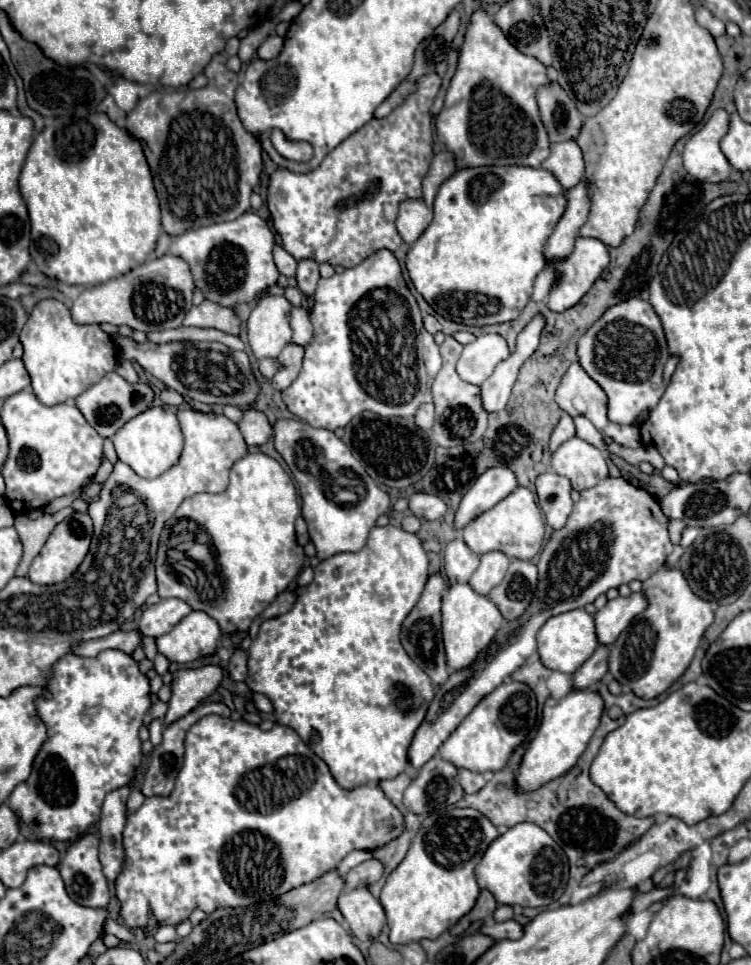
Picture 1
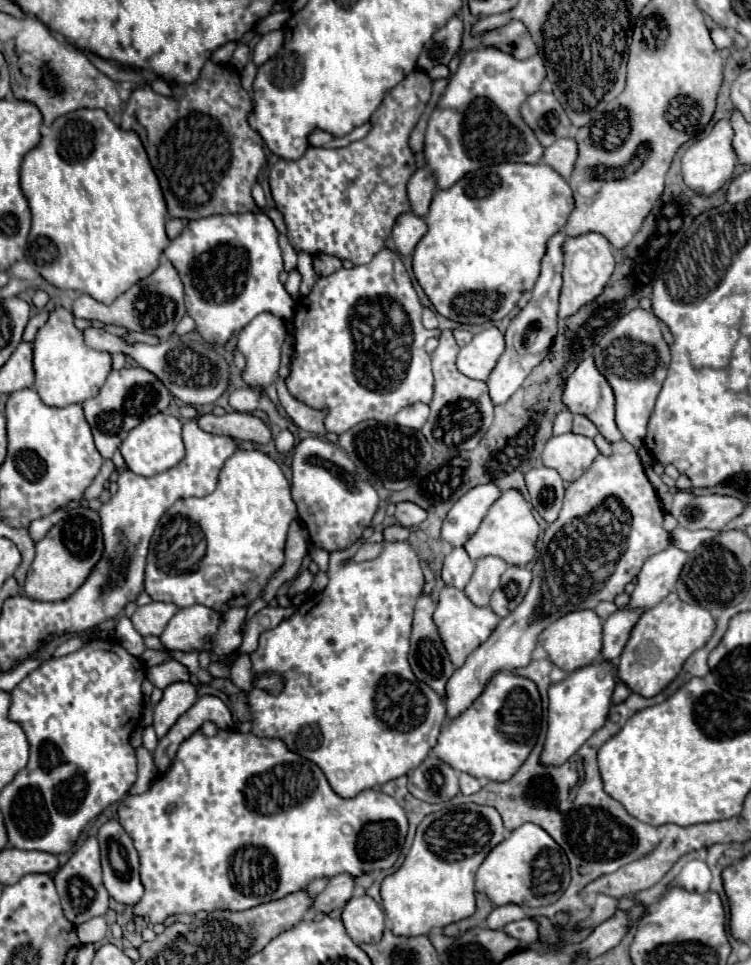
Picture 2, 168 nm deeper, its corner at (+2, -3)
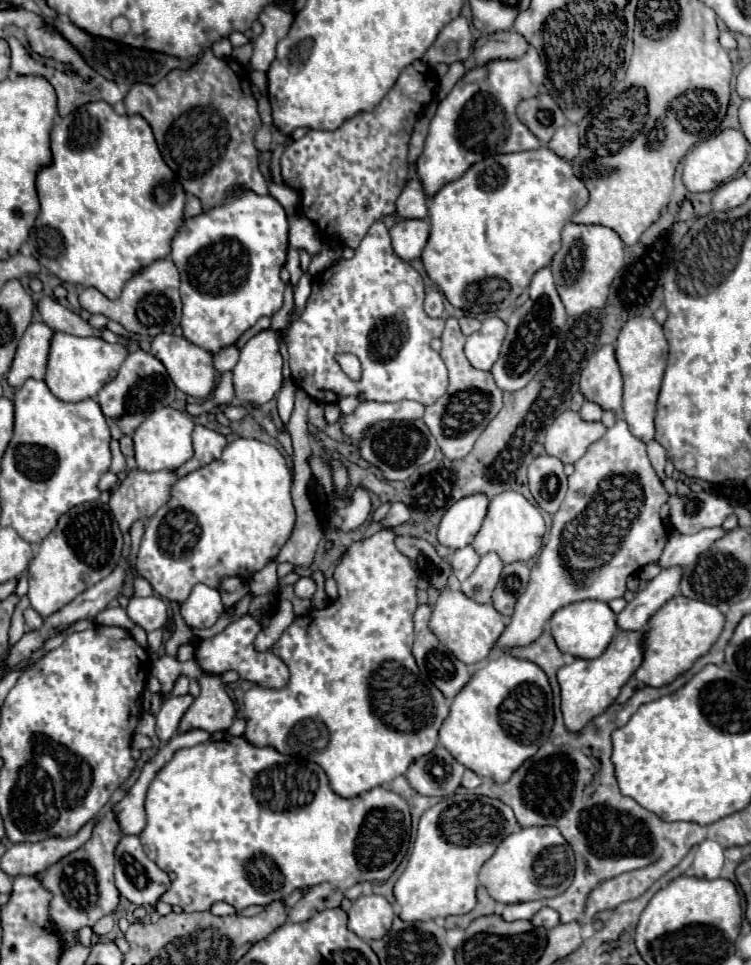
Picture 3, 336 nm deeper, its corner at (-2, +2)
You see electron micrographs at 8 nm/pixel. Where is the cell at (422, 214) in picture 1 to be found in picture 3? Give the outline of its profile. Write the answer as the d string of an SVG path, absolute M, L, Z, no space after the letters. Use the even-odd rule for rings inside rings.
M405 218L399 220L389 232L393 240L393 250L399 258L411 262L421 256L421 250L429 236L429 222L417 220L417 218Z

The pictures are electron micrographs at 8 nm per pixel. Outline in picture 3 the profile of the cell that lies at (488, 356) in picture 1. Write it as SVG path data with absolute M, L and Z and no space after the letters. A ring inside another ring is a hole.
M487 318L475 334L467 336L465 344L465 356L477 370L491 370L491 366L497 362L501 344L505 338L507 326L499 318Z

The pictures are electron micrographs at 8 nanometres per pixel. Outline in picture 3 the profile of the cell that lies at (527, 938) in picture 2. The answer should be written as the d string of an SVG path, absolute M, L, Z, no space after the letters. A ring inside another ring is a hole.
M541 908L531 918L531 922L533 922L533 926L545 926L549 930L549 928L555 928L559 924L559 914L553 908Z

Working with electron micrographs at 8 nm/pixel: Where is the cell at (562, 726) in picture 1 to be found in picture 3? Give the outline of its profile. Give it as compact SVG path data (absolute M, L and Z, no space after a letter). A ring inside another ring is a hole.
M617 632L607 650L595 660L573 660L557 672L557 682L561 688L561 712L565 728L569 732L581 732L593 718L603 714L619 696L621 686L633 676L639 668L641 654L641 636L643 632Z

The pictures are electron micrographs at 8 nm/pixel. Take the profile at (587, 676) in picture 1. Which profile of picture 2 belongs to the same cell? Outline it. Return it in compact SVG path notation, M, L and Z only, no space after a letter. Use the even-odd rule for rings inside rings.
M641 607L627 609L627 611L619 609L603 623L603 651L601 651L603 659L611 661L621 655L631 629L635 627L635 623L639 621L643 611L645 609L641 609Z

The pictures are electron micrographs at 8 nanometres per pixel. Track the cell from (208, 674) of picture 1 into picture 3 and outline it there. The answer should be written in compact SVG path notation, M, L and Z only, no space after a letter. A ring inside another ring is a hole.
M191 694L169 696L167 700L163 700L163 706L157 714L157 738L161 742L167 742L177 732L179 720L185 714L185 710L191 706L191 702L193 702Z

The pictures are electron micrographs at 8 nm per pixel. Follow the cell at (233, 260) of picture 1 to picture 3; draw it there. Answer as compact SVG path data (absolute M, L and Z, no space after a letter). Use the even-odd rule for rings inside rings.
M241 190L227 198L223 206L217 206L209 212L185 220L171 242L171 258L181 274L181 300L183 300L183 318L181 328L183 336L205 348L211 354L217 354L221 348L231 346L237 338L255 326L261 316L273 316L283 306L285 284L279 278L279 270L285 264L287 252L287 216L281 204L265 194L257 196L253 192Z

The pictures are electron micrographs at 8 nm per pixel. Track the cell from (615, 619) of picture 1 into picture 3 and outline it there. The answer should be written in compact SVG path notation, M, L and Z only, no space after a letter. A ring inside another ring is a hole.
M705 528L705 530L701 530L697 534L689 534L689 536L673 530L669 534L667 546L659 558L659 566L661 568L681 566L685 570L687 566L691 566L697 560L697 556L701 552L705 552L723 534L725 534L723 528Z

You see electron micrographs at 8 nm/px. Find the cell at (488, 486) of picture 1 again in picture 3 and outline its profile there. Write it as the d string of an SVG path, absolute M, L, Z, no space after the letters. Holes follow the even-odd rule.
M471 494L457 500L441 518L437 540L449 548L463 548L473 542L489 508L485 494Z

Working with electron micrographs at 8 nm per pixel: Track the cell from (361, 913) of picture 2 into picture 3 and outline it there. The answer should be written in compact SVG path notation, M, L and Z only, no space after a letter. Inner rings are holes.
M379 894L357 898L349 910L349 928L365 942L383 938L391 930L391 922L393 908Z

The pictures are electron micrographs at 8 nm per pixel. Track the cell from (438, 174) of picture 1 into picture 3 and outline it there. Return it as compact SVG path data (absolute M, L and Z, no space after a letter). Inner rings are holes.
M409 180L397 198L397 218L427 218L427 200L421 180Z

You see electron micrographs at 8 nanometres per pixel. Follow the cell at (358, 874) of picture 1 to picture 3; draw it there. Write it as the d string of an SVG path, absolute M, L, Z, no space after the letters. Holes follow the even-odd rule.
M321 884L309 888L309 892L289 910L291 922L305 922L313 914L325 910L325 908L339 908L343 902L343 892L337 890L333 884Z

